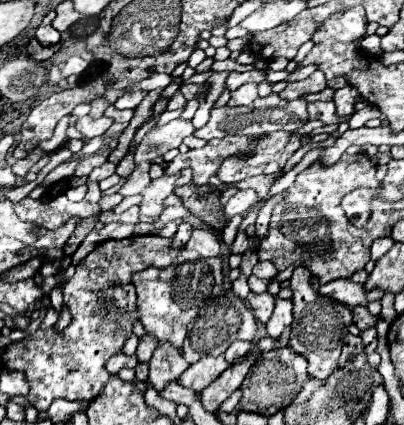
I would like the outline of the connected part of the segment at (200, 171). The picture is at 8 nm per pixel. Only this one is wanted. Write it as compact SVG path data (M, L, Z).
M225 136L223 140L209 140L203 148L197 150L189 150L185 154L179 154L173 162L169 162L167 166L167 174L179 174L183 168L191 168L193 170L193 182L195 184L207 184L211 176L217 174L221 162L227 156L235 156L239 154L247 154L251 156L255 138L249 136Z

